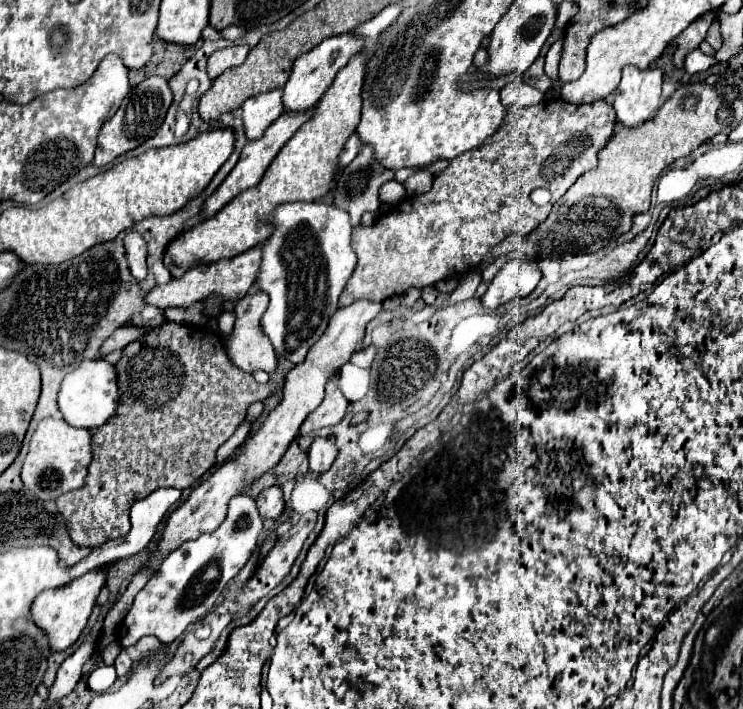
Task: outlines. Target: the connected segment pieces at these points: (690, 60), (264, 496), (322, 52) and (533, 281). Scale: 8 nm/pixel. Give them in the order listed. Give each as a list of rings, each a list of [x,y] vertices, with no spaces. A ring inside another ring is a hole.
[[[695,50],[695,52],[691,52],[691,54],[687,56],[687,60],[685,60],[685,72],[687,72],[687,74],[699,74],[699,72],[709,70],[709,68],[715,66],[715,64],[717,64],[715,56],[707,56],[707,54],[703,54],[701,50]]]
[[[271,486],[263,490],[255,502],[257,502],[261,518],[277,518],[283,514],[283,508],[285,508],[281,486]]]
[[[347,32],[347,34],[339,34],[339,36],[325,38],[311,52],[299,56],[299,60],[295,60],[295,64],[293,64],[291,78],[285,84],[285,88],[283,88],[283,104],[285,104],[285,110],[303,112],[303,110],[313,108],[321,100],[323,92],[333,84],[335,74],[351,60],[351,56],[359,54],[363,50],[363,46],[365,46],[365,38]]]
[[[515,258],[497,272],[487,292],[483,294],[481,304],[489,310],[495,310],[511,300],[529,296],[539,284],[539,280],[541,280],[541,272],[537,264],[533,264],[527,258]]]

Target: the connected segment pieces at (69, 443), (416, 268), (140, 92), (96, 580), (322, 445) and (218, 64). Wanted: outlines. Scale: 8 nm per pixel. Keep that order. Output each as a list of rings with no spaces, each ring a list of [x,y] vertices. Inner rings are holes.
[[[45,418],[39,422],[25,458],[21,478],[23,484],[41,500],[57,500],[61,494],[77,490],[85,484],[87,468],[93,460],[91,432],[85,428],[73,428],[63,418]]]
[[[543,100],[541,104],[535,104],[535,106],[527,106],[527,108],[507,108],[505,112],[505,122],[499,126],[499,130],[495,132],[495,136],[489,136],[485,142],[483,142],[483,148],[475,148],[475,152],[465,152],[463,156],[457,156],[455,160],[451,160],[449,168],[441,174],[435,176],[433,180],[433,188],[425,194],[419,194],[419,196],[409,196],[405,198],[403,202],[399,202],[389,214],[381,216],[373,226],[355,226],[353,228],[353,236],[351,236],[351,246],[353,246],[353,252],[357,254],[357,266],[355,266],[355,272],[351,274],[351,280],[347,282],[341,298],[339,298],[339,306],[349,306],[351,302],[359,300],[359,298],[367,298],[367,300],[373,300],[373,302],[383,302],[391,296],[399,296],[403,294],[407,288],[425,288],[425,286],[433,286],[437,284],[439,280],[443,278],[449,278],[449,276],[461,276],[465,274],[469,268],[475,268],[479,266],[479,262],[491,252],[491,248],[495,244],[499,244],[505,236],[509,234],[519,234],[519,236],[527,236],[529,232],[533,232],[551,212],[553,204],[575,184],[575,180],[579,176],[583,176],[587,170],[593,170],[597,166],[597,154],[601,148],[605,148],[605,144],[609,142],[611,134],[613,134],[613,128],[615,128],[615,110],[613,106],[607,102],[607,100],[595,100],[595,102],[589,102],[589,104],[569,104],[565,100]],[[535,188],[547,188],[551,192],[551,200],[545,204],[545,206],[537,206],[531,202],[531,192]]]
[[[151,76],[151,78],[143,80],[137,88],[131,88],[131,92],[125,96],[125,100],[123,100],[121,108],[115,112],[115,116],[111,120],[107,120],[103,124],[103,128],[99,130],[93,164],[105,166],[105,164],[113,162],[117,156],[121,156],[121,154],[137,148],[145,140],[149,140],[163,124],[171,102],[173,102],[173,94],[169,90],[167,80],[161,76]]]
[[[91,570],[91,572],[83,574],[81,578],[75,578],[73,582],[69,582],[61,588],[55,588],[55,590],[45,590],[35,598],[31,616],[33,616],[35,624],[41,630],[45,630],[45,634],[49,636],[51,650],[55,650],[55,652],[67,650],[81,636],[83,628],[89,622],[93,606],[97,604],[97,596],[99,596],[101,588],[105,586],[105,580],[107,580],[105,570]]]
[[[315,438],[309,448],[309,468],[315,474],[323,474],[329,470],[333,460],[337,458],[337,446],[329,438]]]
[[[231,46],[231,48],[223,48],[223,50],[217,50],[211,58],[209,58],[209,64],[207,64],[207,74],[211,80],[215,80],[223,70],[227,68],[233,68],[233,66],[239,66],[245,58],[247,58],[247,52],[249,52],[249,46]]]

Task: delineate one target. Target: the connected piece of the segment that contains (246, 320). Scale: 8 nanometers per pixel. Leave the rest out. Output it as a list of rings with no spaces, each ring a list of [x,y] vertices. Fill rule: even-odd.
[[[261,290],[253,292],[253,294],[247,294],[245,298],[241,298],[235,306],[235,314],[237,314],[237,320],[235,320],[235,328],[229,336],[223,336],[223,346],[225,346],[225,352],[227,356],[231,358],[231,362],[243,370],[243,372],[255,372],[255,370],[265,370],[267,374],[275,372],[277,368],[277,354],[271,346],[271,342],[267,340],[267,336],[261,332],[261,316],[263,312],[267,310],[267,304],[269,304],[269,296]]]

